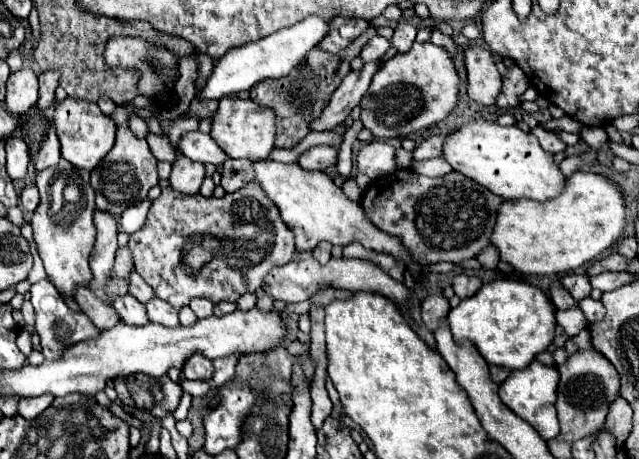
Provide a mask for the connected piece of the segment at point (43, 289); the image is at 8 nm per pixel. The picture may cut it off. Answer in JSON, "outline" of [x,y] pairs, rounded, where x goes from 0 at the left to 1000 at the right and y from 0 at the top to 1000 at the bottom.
{"outline":[[[74,610],[67,614],[58,614],[49,623],[49,662],[55,671],[55,688],[58,688],[58,702],[55,702],[55,719],[58,728],[64,732],[64,758],[67,758],[67,776],[77,780],[77,784],[92,784],[95,780],[95,767],[127,741],[139,741],[139,736],[152,736],[155,732],[155,719],[146,715],[146,702],[127,680],[114,680],[102,658],[99,649],[92,645],[92,636],[86,632],[86,623]]]}

